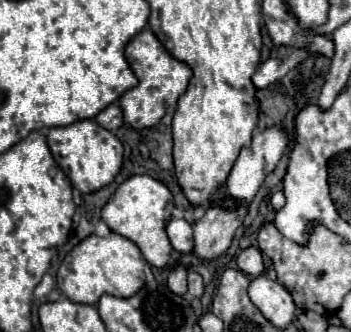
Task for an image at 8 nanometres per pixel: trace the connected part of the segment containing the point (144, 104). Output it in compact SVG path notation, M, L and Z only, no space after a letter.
M144 29L142 33L138 33L126 45L126 61L130 63L132 71L140 83L120 97L124 121L130 123L134 129L154 127L166 115L168 107L174 107L178 97L186 91L192 71L188 65L184 65L184 63L176 61L172 55L168 55L168 51L162 47L162 43L156 39L156 35L150 29Z

